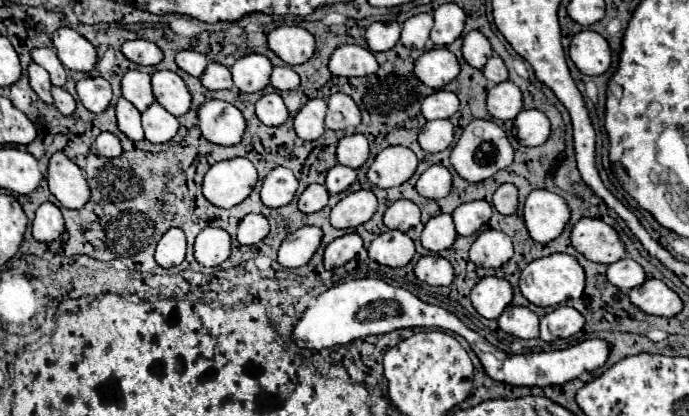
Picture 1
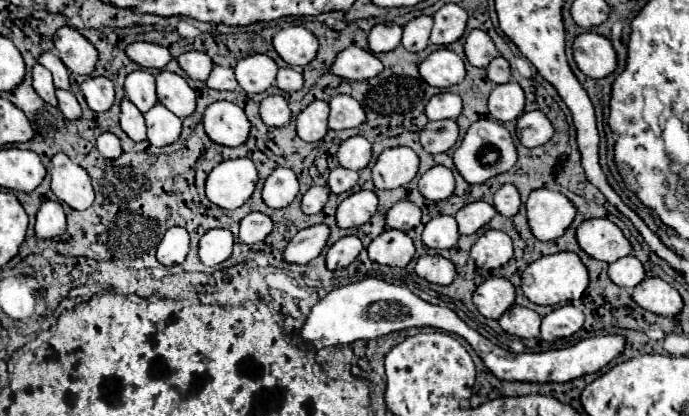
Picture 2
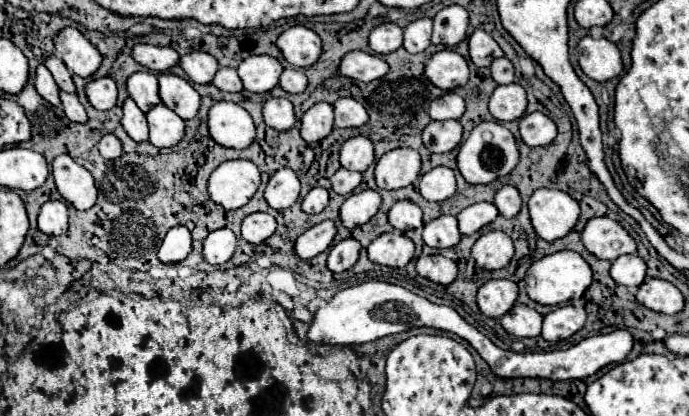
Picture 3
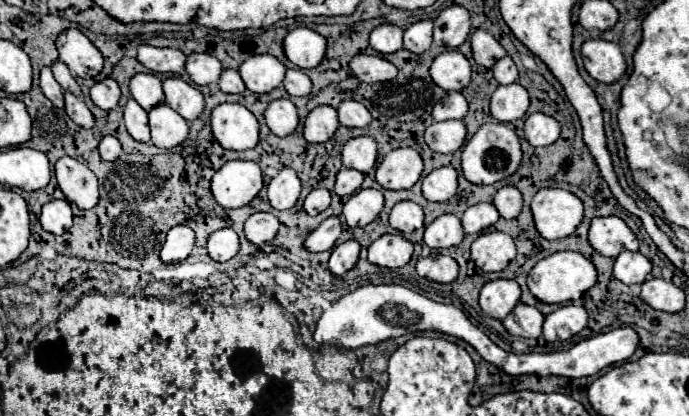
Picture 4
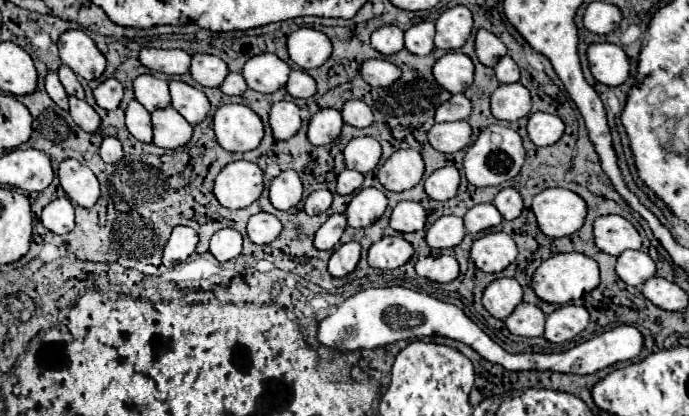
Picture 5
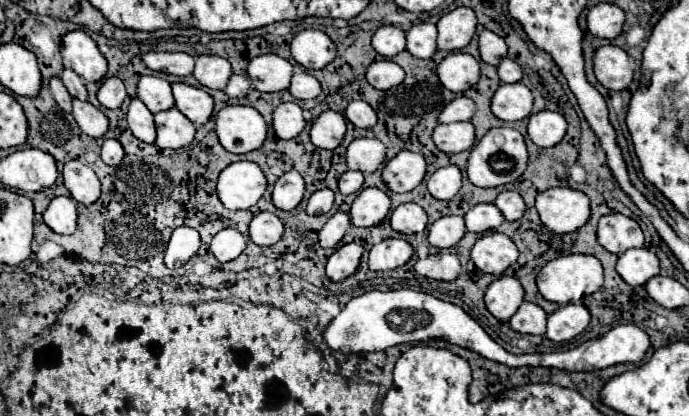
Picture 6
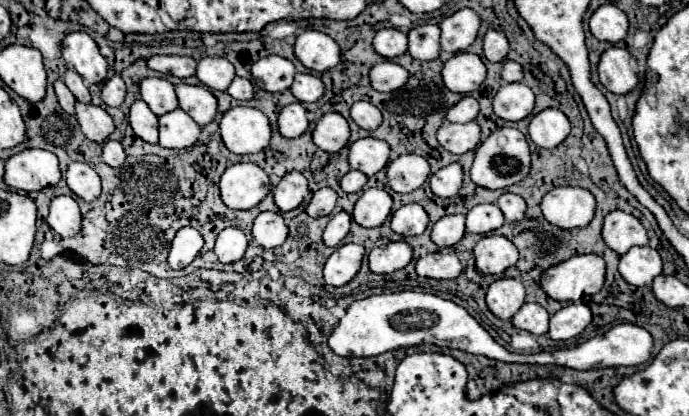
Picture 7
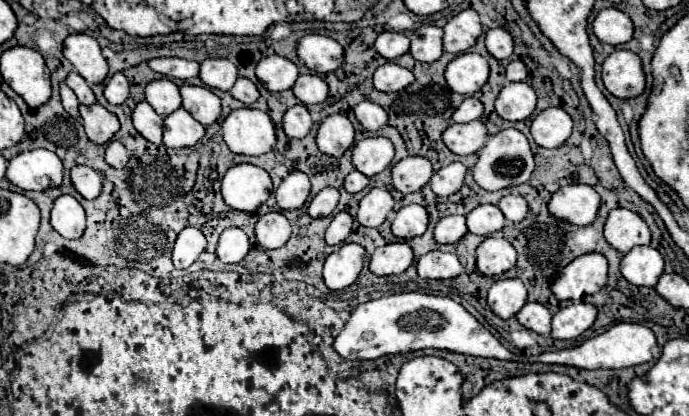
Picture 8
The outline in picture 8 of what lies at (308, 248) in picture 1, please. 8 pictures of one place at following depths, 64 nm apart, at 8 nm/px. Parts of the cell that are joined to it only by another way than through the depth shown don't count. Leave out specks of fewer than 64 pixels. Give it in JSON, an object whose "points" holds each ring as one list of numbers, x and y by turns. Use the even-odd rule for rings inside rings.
{"points":[[338,212,338,214,334,216,328,232,326,232,326,242,328,242,330,246,342,244,342,242,348,238,350,230,352,230,352,222,354,222,354,218,352,218,348,212]]}

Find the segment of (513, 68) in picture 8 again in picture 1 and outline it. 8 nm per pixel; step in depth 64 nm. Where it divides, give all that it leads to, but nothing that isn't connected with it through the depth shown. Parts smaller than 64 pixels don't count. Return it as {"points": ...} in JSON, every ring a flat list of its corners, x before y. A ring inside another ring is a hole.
{"points":[[494,54,488,62,486,62,486,66,484,66,484,76,490,80,490,82,494,82,494,84,500,84,500,82,504,82,504,80,508,80,508,68,506,68,506,64,502,62,502,58,498,56,498,54]]}

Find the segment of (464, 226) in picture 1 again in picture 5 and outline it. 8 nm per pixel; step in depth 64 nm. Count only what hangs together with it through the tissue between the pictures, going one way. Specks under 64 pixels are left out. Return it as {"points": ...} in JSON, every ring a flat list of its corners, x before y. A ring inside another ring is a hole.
{"points":[[476,204,464,214,464,226,468,232,484,232,502,222,500,212,494,204]]}

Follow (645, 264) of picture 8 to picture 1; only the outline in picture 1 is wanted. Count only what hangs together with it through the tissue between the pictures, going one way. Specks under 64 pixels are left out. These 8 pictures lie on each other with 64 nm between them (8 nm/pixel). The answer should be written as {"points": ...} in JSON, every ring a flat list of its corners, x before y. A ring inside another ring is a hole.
{"points":[[626,256,626,258,622,258,622,260,614,262,614,264,610,264,606,276,622,292,632,290,632,288,640,286,646,280,646,274,644,274,642,266,636,260,632,260,630,256]]}

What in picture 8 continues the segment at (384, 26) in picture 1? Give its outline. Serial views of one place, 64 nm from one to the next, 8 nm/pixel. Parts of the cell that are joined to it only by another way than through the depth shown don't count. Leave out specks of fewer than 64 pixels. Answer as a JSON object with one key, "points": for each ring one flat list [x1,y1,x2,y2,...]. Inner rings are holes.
{"points":[[382,32,378,38,376,38,376,52,386,58,386,60,394,60,402,54,408,52,410,48,410,40,406,34,402,32]]}

